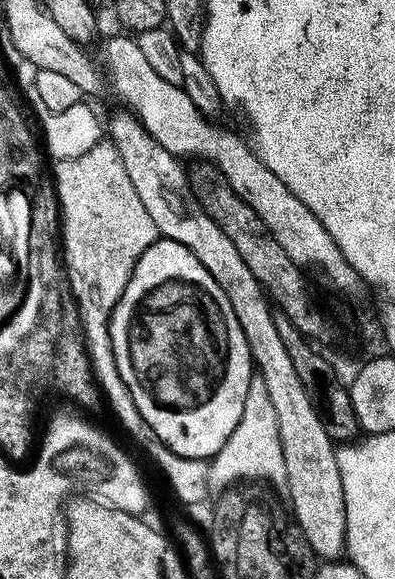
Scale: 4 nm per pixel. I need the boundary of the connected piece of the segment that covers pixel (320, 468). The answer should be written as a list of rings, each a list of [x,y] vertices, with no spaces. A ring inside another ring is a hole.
[[[120,112],[107,122],[107,138],[113,143],[113,147],[119,152],[119,160],[123,160],[123,168],[127,168],[127,176],[131,179],[131,185],[135,188],[139,200],[143,200],[143,208],[147,208],[147,216],[155,224],[158,235],[170,238],[183,248],[187,248],[197,257],[199,264],[215,276],[219,288],[227,292],[227,300],[231,300],[231,308],[235,308],[235,320],[239,320],[239,328],[243,328],[243,336],[247,336],[247,348],[253,357],[254,367],[263,376],[267,384],[267,392],[271,395],[271,405],[275,408],[275,420],[279,420],[279,440],[283,448],[283,460],[285,461],[284,485],[289,485],[289,502],[293,505],[293,514],[297,517],[297,526],[300,537],[305,539],[306,547],[321,557],[321,560],[337,560],[345,554],[345,493],[343,492],[343,480],[341,469],[337,463],[337,450],[335,443],[324,431],[323,424],[308,398],[307,390],[299,380],[295,367],[291,362],[290,353],[283,346],[279,338],[278,329],[275,328],[273,319],[274,311],[271,302],[251,274],[244,260],[239,256],[239,251],[231,240],[221,230],[204,208],[197,202],[196,196],[189,187],[189,177],[186,167],[183,168],[182,159],[175,157],[160,146],[155,139],[143,128],[143,124],[136,116],[128,112]]]

